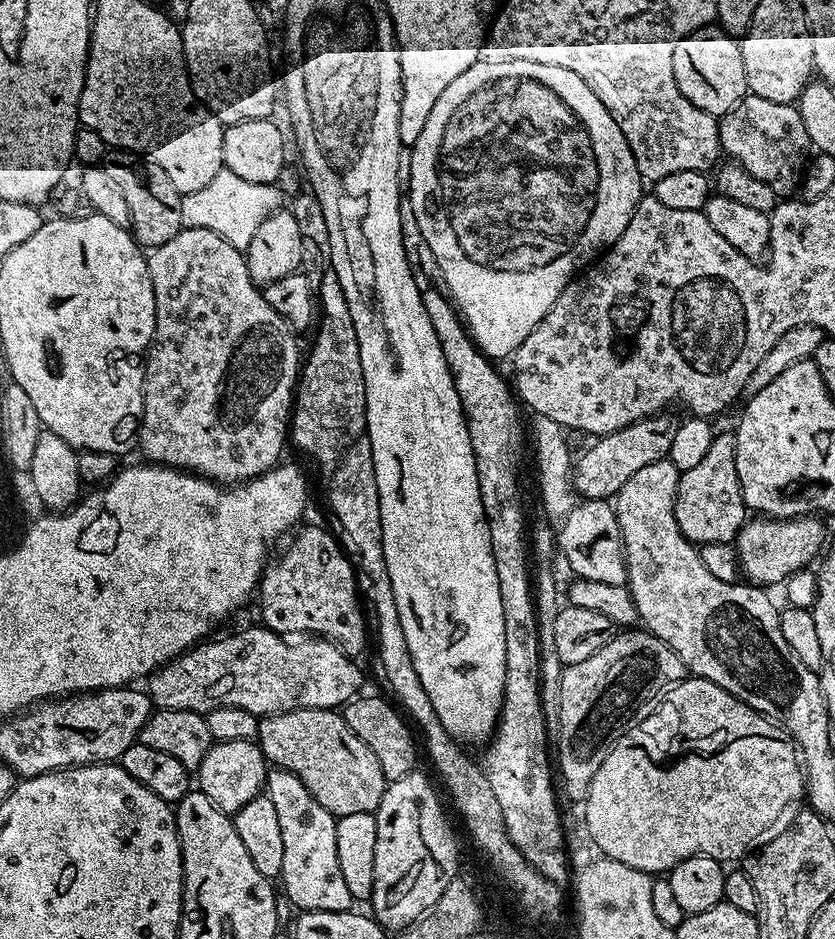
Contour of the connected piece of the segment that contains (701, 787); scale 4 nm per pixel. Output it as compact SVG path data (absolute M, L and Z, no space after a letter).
M685 678L676 687L669 688L659 704L660 709L657 712L650 713L644 721L641 719L635 726L629 727L609 747L606 762L598 766L598 774L594 774L594 782L590 782L590 790L582 804L584 824L588 827L589 838L604 851L601 853L607 859L626 862L626 866L634 866L634 870L642 870L649 874L667 874L678 862L691 856L709 856L721 862L736 860L744 855L747 857L753 851L752 843L787 810L788 804L794 803L795 800L805 799L806 781L797 745L775 720L770 720L762 713L755 712L749 704L743 704L737 696L722 690L722 686L709 680Z

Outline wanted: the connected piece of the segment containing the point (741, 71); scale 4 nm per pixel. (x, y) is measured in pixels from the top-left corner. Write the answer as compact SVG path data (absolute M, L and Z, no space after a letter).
M719 26L701 28L699 32L683 36L674 46L674 82L678 82L678 90L682 90L684 97L694 102L698 110L717 118L726 115L749 95L740 40Z

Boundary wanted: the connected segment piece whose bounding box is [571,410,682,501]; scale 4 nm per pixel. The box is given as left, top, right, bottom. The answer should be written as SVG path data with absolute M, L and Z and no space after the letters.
M672 410L647 416L630 426L622 426L622 430L614 430L610 434L601 436L591 441L592 445L585 450L574 464L571 473L572 487L577 497L584 500L611 501L638 474L654 462L665 459L671 453L674 446L674 434L678 434L682 423L681 417L676 417Z

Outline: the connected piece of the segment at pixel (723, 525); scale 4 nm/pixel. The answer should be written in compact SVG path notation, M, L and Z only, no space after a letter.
M731 431L713 435L702 462L681 471L676 491L676 521L680 533L697 546L714 542L731 544L739 536L746 523L746 509L738 480L736 437Z

